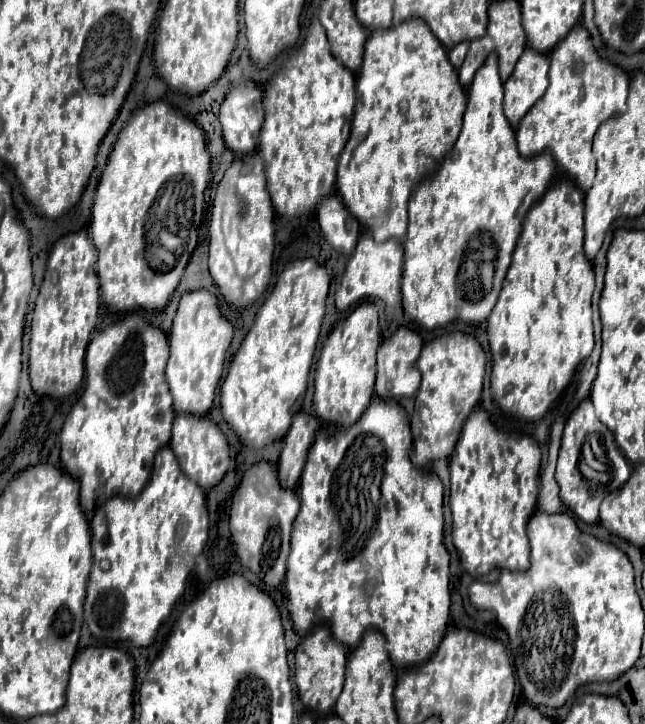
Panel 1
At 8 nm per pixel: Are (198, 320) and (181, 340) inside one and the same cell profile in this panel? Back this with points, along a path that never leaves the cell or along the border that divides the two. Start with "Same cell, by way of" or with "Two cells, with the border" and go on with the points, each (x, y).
Same cell, by way of (197, 335)

